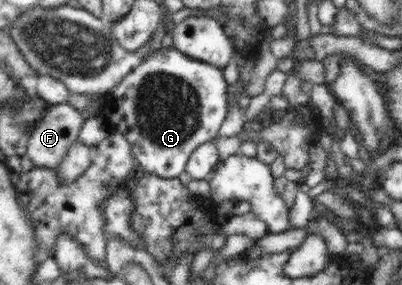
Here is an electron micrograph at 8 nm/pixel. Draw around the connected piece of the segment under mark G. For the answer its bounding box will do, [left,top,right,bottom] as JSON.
[102,47,229,178]

